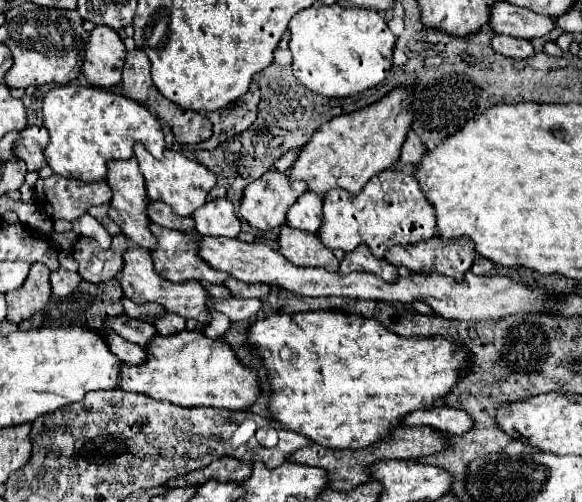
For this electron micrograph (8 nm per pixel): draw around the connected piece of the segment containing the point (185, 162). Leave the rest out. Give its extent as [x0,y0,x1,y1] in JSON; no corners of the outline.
[135,143,217,217]

